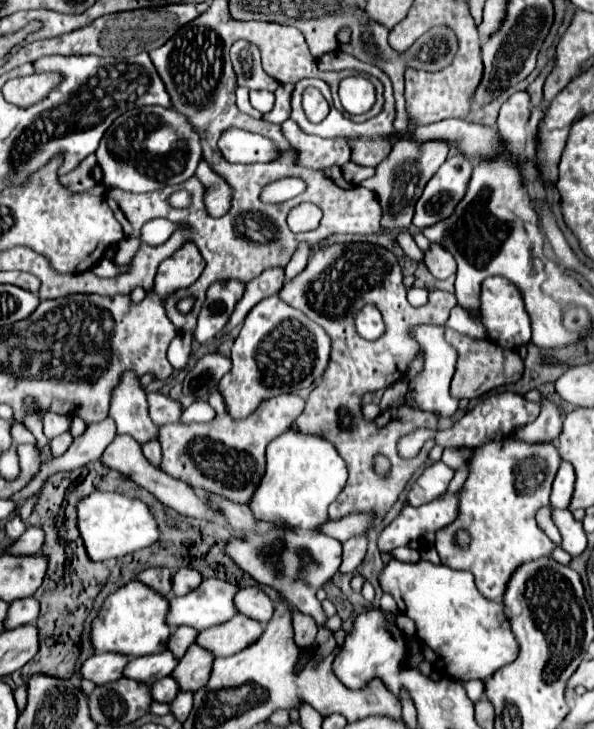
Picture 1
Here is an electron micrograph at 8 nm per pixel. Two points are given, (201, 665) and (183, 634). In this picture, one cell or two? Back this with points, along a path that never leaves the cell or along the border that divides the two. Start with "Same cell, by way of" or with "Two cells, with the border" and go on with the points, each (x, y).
Two cells, with the border (178, 659), (181, 659), (187, 653), (188, 647), (191, 646), (191, 644), (195, 643)

